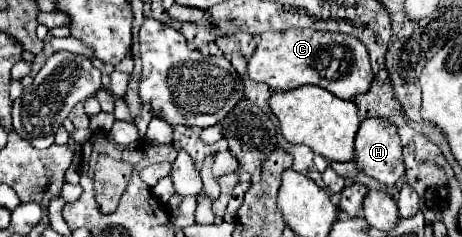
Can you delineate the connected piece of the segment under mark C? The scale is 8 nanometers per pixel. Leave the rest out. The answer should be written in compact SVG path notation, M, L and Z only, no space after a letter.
M288 29L276 33L262 33L258 47L248 59L248 77L266 83L274 91L290 91L300 85L318 85L340 99L352 99L356 93L368 91L372 83L372 69L368 51L352 35L324 33L314 29Z

